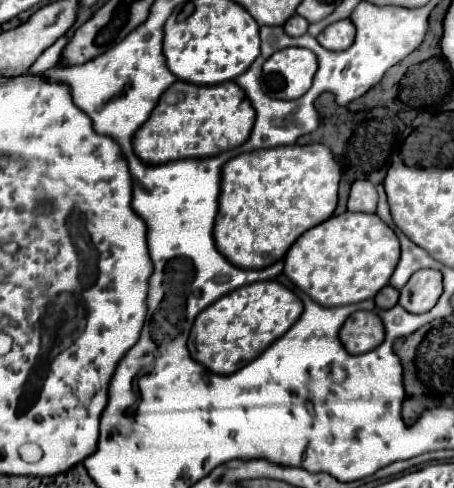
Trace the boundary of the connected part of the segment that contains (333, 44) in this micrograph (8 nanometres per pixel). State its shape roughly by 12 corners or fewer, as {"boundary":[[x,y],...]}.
{"boundary":[[350,19],[328,25],[316,39],[324,49],[342,51],[354,43]]}

